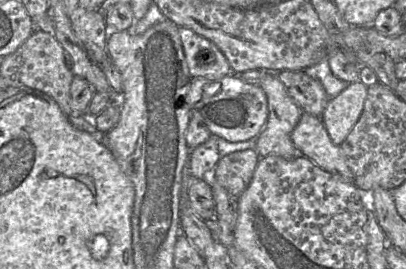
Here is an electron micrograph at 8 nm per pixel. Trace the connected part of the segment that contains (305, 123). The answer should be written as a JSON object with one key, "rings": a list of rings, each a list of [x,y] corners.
{"rings":[[[303,113],[291,133],[299,153],[327,172],[353,183],[353,173],[340,148],[330,139],[320,117]]]}

